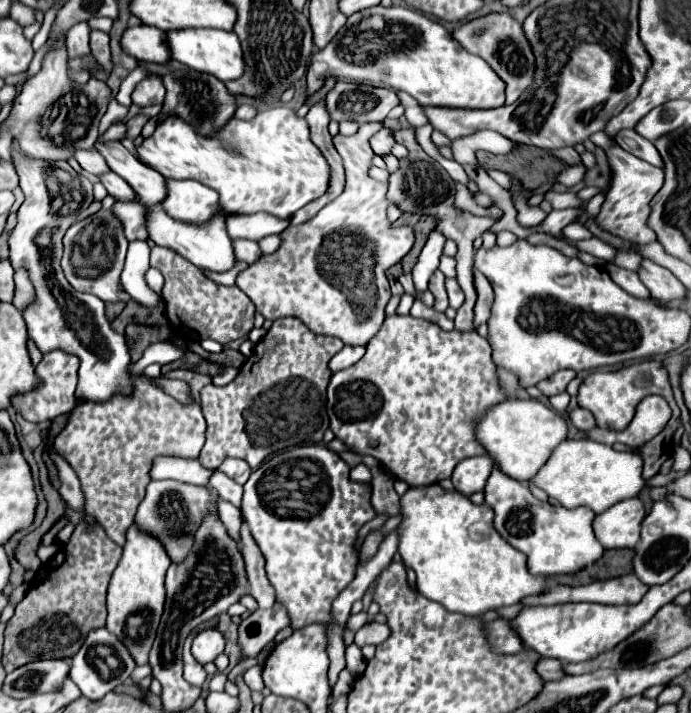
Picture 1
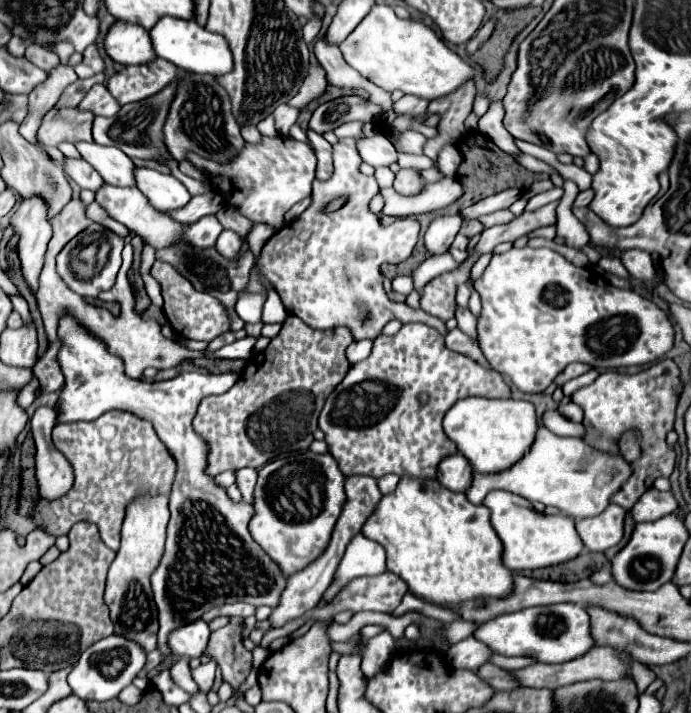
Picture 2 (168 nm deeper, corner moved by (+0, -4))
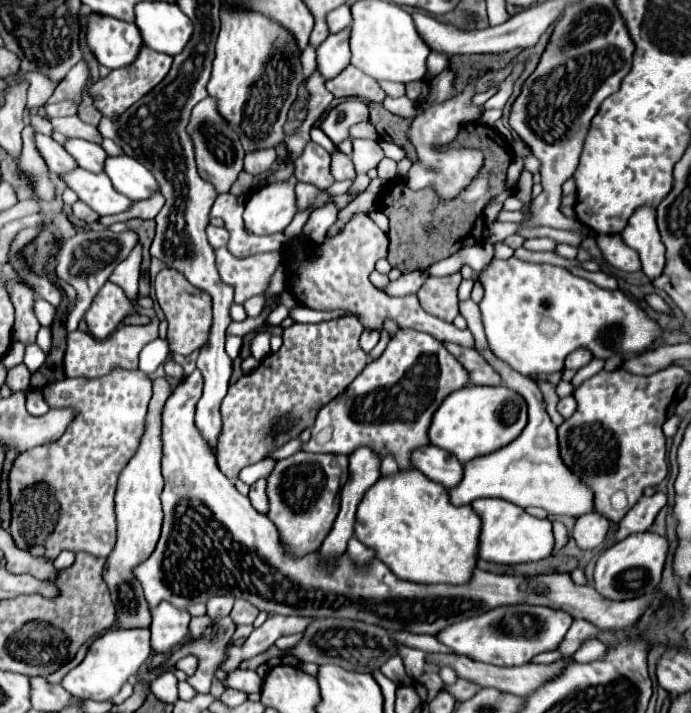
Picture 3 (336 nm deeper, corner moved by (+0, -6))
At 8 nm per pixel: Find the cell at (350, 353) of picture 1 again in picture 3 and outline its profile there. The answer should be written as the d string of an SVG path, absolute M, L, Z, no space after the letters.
M365 330L363 334L361 334L361 342L359 342L359 346L363 348L363 352L371 352L373 348L375 348L375 344L379 342L379 332L377 330Z

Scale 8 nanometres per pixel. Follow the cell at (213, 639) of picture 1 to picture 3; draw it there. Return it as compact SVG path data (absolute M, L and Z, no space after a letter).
M161 602L157 608L151 608L151 614L151 648L155 652L165 654L191 636L191 614L187 610L179 610L167 602Z

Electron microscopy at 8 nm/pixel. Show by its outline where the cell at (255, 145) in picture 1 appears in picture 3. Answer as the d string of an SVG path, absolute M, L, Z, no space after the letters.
M295 176L285 182L273 182L273 186L261 186L251 190L245 202L243 220L253 234L283 232L293 220L295 208Z

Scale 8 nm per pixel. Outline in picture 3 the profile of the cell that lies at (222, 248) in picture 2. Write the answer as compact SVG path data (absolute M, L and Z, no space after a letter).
M207 226L207 238L209 238L209 244L211 244L211 246L217 250L217 248L227 246L229 232L227 232L227 228L215 228L215 226Z

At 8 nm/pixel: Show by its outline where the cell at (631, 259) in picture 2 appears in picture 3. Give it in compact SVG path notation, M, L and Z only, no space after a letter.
M603 234L603 236L599 236L597 242L599 242L599 248L601 248L605 260L611 266L615 266L615 268L619 268L623 272L637 272L637 270L641 270L639 254L633 248L629 248L621 240L619 234L613 234L613 236L605 236Z

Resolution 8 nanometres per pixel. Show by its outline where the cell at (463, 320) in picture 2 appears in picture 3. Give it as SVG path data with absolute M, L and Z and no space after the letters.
M479 348L475 350L495 368L495 372L499 372L503 386L519 392L525 398L529 406L529 424L525 426L521 436L515 438L505 448L493 452L491 456L481 456L465 464L465 474L461 484L449 492L451 502L455 506L463 506L479 498L503 498L521 508L529 508L529 506L545 508L549 514L555 516L579 518L587 512L593 512L595 494L591 492L591 488L587 488L587 484L583 484L583 480L579 480L579 476L575 476L575 472L571 472L571 468L567 468L567 464L563 464L563 458L559 456L557 428L549 420L549 414L545 410L547 404L539 386L531 378L515 372L493 352L479 350Z

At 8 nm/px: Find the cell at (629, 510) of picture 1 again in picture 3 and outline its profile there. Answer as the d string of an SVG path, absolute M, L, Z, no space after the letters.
M599 512L579 516L573 528L573 538L581 550L599 548L609 534L609 520Z

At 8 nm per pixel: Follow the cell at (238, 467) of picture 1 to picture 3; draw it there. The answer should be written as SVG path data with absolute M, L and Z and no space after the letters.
M259 478L255 484L251 484L249 490L249 500L253 504L253 508L261 514L267 512L267 494L265 494L265 478Z

